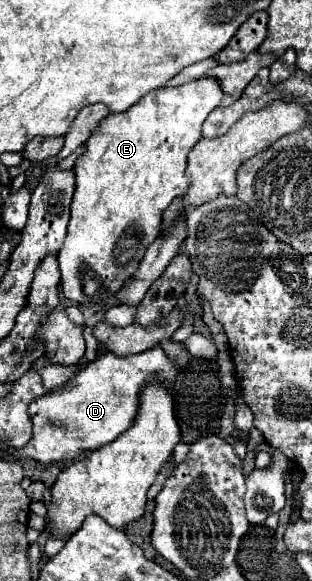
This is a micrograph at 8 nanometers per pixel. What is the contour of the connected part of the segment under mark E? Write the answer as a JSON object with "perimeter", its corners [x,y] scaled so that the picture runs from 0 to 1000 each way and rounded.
{"perimeter":[[[628,136],[577,150],[519,150],[468,160],[436,181],[397,194],[359,194],[321,208],[288,239],[276,263],[244,277],[244,329],[231,343],[231,370],[218,404],[186,435],[199,504],[282,532],[340,539],[385,525],[372,504],[410,487],[410,477],[455,449],[468,425],[513,401],[513,380],[545,349],[603,329],[596,277],[609,256],[647,236],[641,222],[654,205],[712,174],[712,153],[686,136]]]}

